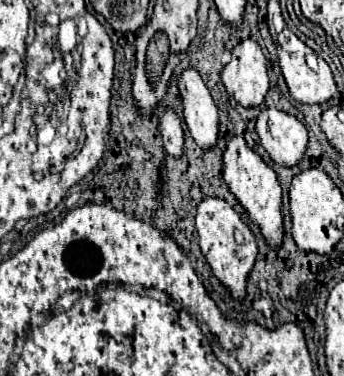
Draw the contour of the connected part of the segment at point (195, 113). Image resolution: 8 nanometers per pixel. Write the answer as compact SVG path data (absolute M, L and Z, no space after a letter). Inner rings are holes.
M193 67L185 69L177 79L177 87L179 87L181 103L183 103L183 117L193 139L203 149L213 147L217 141L219 115L209 95L209 89L205 87L197 69Z

